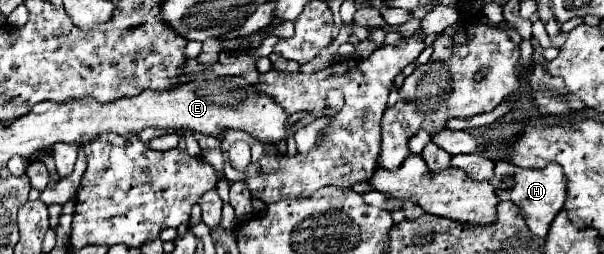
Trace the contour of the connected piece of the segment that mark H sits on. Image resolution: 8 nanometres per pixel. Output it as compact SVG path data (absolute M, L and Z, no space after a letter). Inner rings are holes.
M497 161L489 183L495 187L499 201L511 201L519 207L527 227L539 237L547 235L551 219L563 209L565 203L565 175L557 163L549 163L543 169L523 169L507 161Z

